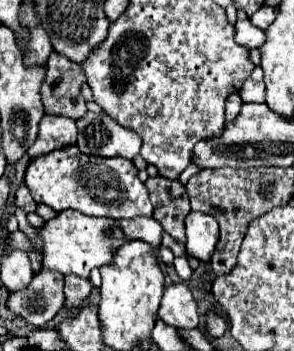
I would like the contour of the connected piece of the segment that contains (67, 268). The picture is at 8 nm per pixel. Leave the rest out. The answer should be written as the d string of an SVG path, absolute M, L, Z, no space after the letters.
M64 210L56 218L48 220L42 230L38 230L44 240L44 268L58 270L62 274L76 274L82 278L90 278L92 268L100 268L112 262L116 250L130 240L142 240L150 244L152 256L158 254L158 246L162 242L162 226L154 218L128 218L128 220L112 220L112 218L96 218L84 216L78 210Z

